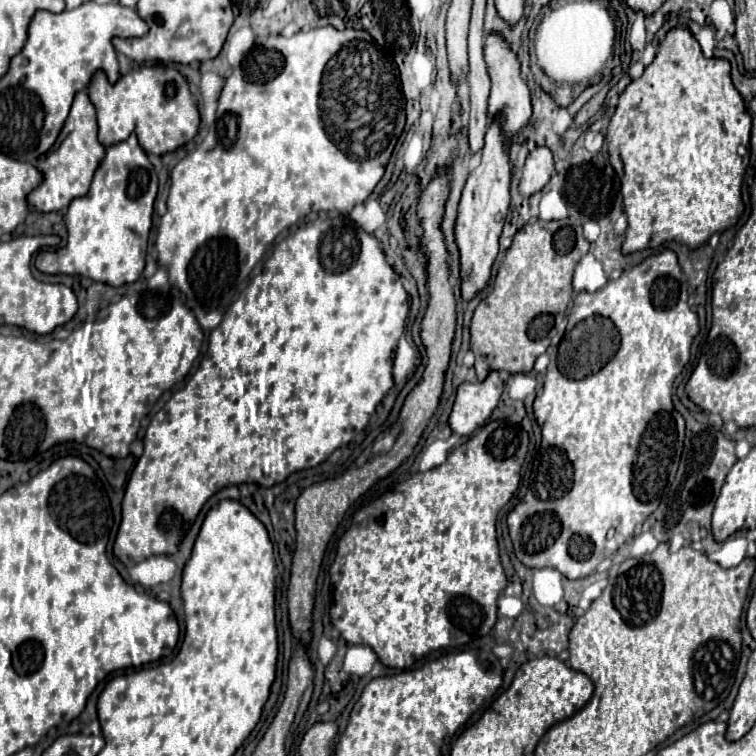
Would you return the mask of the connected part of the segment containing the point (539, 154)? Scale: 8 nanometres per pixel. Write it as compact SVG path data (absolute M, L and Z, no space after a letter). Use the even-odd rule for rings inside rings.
M537 146L529 152L525 166L523 166L523 176L519 182L519 192L529 198L531 194L539 192L551 178L553 174L553 154L547 146Z

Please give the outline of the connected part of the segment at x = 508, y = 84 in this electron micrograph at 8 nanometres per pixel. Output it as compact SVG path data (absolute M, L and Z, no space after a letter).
M489 32L485 38L485 60L487 60L487 68L489 68L489 76L491 76L491 94L489 94L489 116L495 116L497 112L503 114L505 122L503 122L503 132L507 136L507 140L511 142L511 136L515 132L519 132L529 116L531 116L531 98L529 98L529 86L525 84L525 80L519 74L519 60L517 54L511 50L509 42L499 34L499 32Z

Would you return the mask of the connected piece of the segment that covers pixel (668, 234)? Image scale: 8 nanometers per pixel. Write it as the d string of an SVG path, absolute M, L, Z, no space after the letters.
M679 26L669 30L643 76L633 80L619 96L607 130L609 160L621 180L625 214L629 218L623 252L629 254L669 240L697 248L705 244L711 234L733 226L743 214L741 184L745 164L737 148L749 146L749 136L751 116L731 82L729 62L723 58L705 58L699 42L687 28Z

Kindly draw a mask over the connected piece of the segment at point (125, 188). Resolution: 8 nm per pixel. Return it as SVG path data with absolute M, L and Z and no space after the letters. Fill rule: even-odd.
M131 134L127 140L109 146L101 166L95 172L89 194L83 198L75 198L69 204L69 210L65 216L65 226L69 232L67 246L61 250L39 252L35 258L35 268L43 274L85 276L85 278L91 278L95 282L103 282L109 286L123 286L123 284L135 282L145 268L145 252L147 252L147 240L149 240L149 230L151 230L155 196L157 196L157 174L147 154L141 150L137 136Z

